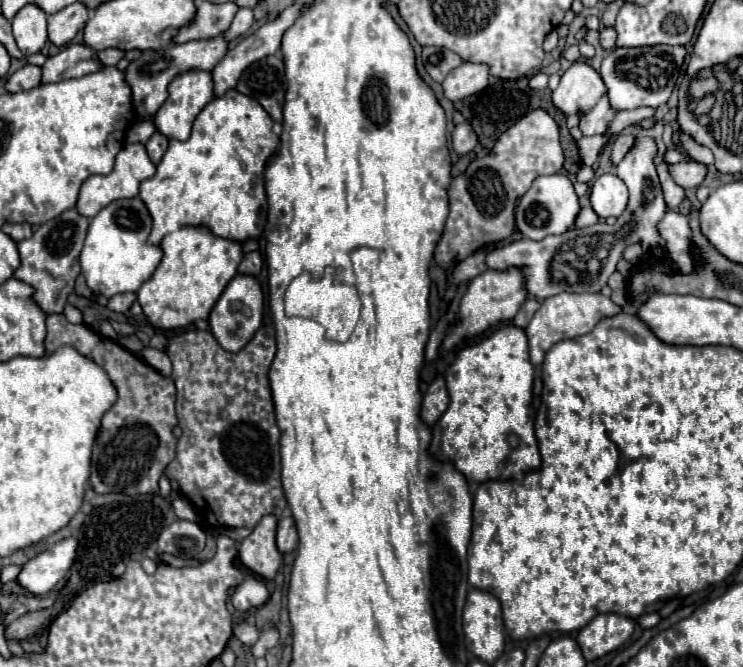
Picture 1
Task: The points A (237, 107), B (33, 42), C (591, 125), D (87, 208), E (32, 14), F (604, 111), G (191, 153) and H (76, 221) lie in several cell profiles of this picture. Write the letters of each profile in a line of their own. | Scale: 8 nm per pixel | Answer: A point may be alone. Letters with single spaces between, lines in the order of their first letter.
A G
B E
C F
D
H

